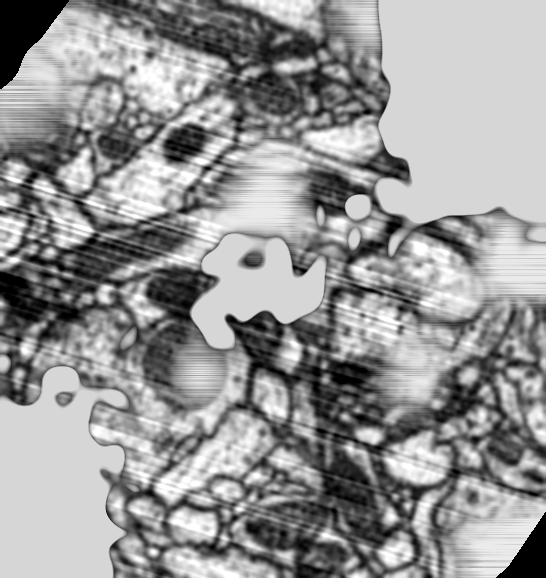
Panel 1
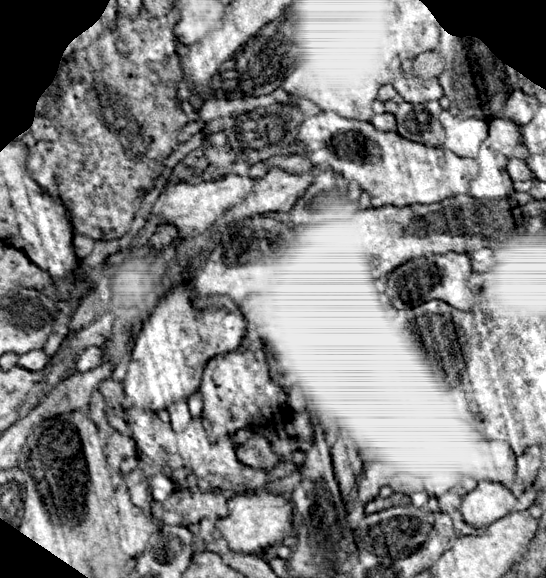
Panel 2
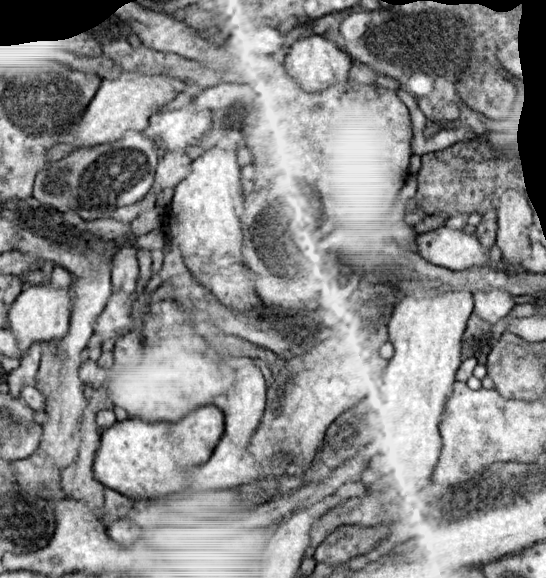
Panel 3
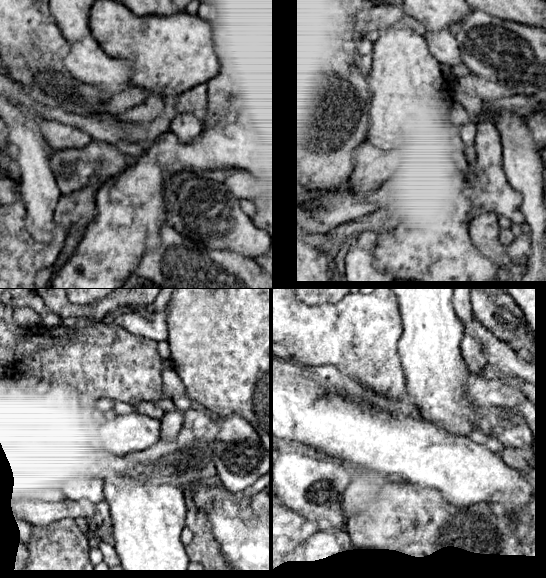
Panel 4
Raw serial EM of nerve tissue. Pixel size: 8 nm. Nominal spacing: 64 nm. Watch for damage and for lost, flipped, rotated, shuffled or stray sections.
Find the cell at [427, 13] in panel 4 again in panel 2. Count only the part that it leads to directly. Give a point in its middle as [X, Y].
[488, 503]

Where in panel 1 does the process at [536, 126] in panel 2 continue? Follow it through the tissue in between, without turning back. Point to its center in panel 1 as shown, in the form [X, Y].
[5, 198]

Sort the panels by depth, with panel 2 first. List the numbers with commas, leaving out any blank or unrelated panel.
2, 1, 3, 4

